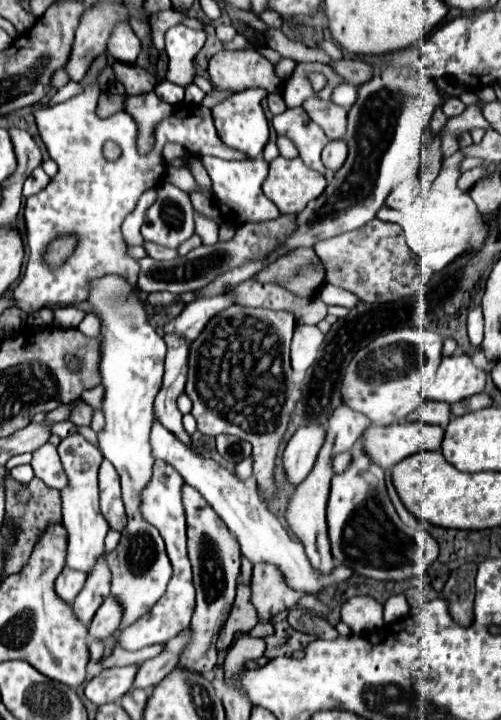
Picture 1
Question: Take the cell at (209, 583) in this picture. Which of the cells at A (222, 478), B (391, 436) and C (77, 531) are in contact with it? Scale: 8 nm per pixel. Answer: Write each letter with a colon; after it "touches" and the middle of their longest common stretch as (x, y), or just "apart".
A: touches (217, 515)
B: apart
C: apart

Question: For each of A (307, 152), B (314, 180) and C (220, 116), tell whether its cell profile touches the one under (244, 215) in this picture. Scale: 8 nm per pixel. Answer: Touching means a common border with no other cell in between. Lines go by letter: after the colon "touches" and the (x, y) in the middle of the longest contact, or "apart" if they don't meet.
A: apart
B: touches (266, 194)
C: touches (253, 158)

